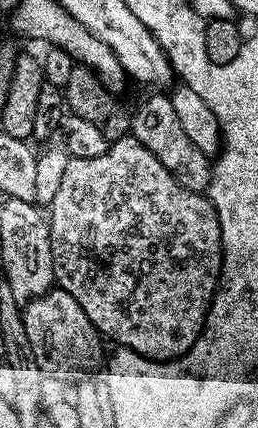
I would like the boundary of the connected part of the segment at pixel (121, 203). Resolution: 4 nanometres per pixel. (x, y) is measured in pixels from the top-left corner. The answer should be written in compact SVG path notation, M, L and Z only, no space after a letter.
M129 136L118 139L109 145L108 151L102 156L70 158L62 175L58 194L50 205L48 235L52 245L55 285L70 292L70 296L74 296L78 304L82 304L82 312L86 312L90 324L94 324L94 328L100 331L105 339L113 338L117 347L132 350L135 354L153 360L175 360L188 353L192 345L200 339L204 323L208 321L208 309L213 296L216 295L222 269L220 225L216 209L203 193L187 190L185 186L178 184L178 180L162 164L162 160L158 160L158 156L154 156L154 152L147 150L136 138Z

